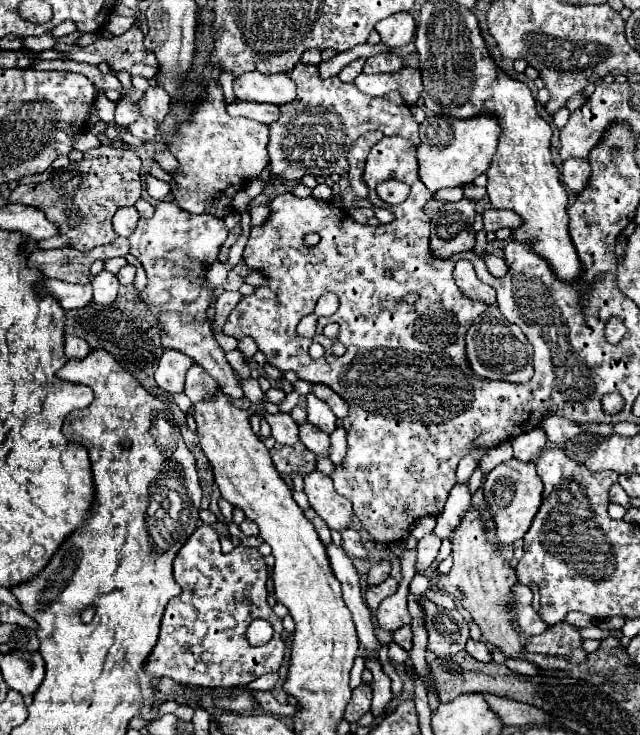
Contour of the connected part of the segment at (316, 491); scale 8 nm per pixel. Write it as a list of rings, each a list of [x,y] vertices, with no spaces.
[[[312,471],[304,475],[304,493],[310,507],[328,523],[330,529],[348,529],[352,521],[352,507],[346,497],[336,493],[332,479],[324,473]]]

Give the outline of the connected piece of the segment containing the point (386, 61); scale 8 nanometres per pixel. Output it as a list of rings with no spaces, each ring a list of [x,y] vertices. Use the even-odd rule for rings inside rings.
[[[378,53],[374,57],[366,59],[364,73],[374,75],[374,73],[394,73],[402,69],[402,59],[396,53]]]

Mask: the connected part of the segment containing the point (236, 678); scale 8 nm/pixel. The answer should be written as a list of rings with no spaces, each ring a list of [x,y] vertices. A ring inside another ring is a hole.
[[[204,523],[200,525],[188,541],[182,545],[174,559],[174,579],[180,583],[182,593],[174,597],[164,613],[162,627],[160,627],[160,639],[148,657],[146,673],[152,677],[170,677],[176,683],[184,685],[198,685],[198,687],[240,687],[248,685],[260,675],[276,673],[284,659],[284,643],[280,639],[284,631],[282,619],[276,617],[272,607],[266,603],[266,565],[264,557],[258,553],[258,549],[248,549],[244,545],[234,547],[228,555],[220,549],[220,535],[228,535],[226,523]],[[254,619],[266,619],[274,627],[274,637],[266,645],[252,647],[246,641],[246,629]]]

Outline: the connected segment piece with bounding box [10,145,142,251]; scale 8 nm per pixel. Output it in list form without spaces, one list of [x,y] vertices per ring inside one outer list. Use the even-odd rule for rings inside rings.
[[[100,145],[84,151],[82,161],[70,161],[46,183],[18,185],[10,193],[10,201],[44,209],[46,217],[60,227],[60,233],[68,235],[72,247],[90,251],[118,237],[112,229],[112,217],[120,207],[130,207],[140,199],[142,185],[138,183],[138,171],[140,157],[132,149]]]

